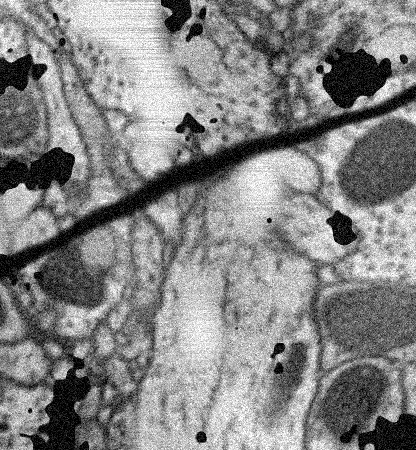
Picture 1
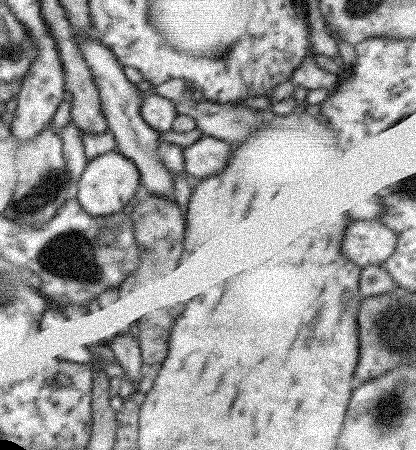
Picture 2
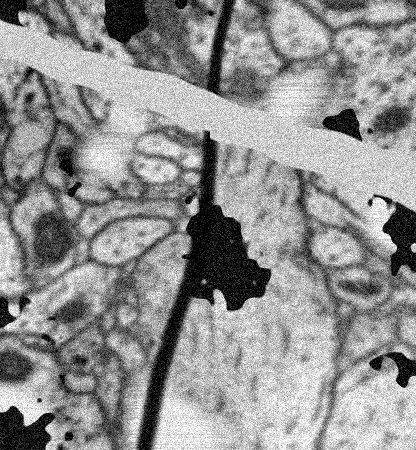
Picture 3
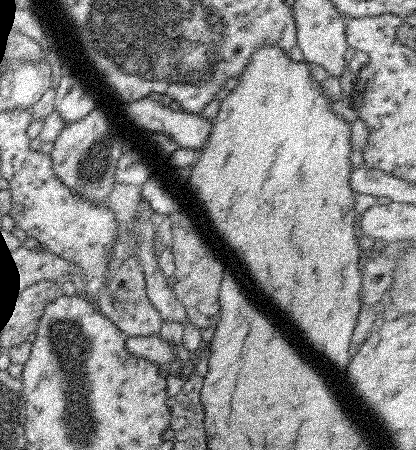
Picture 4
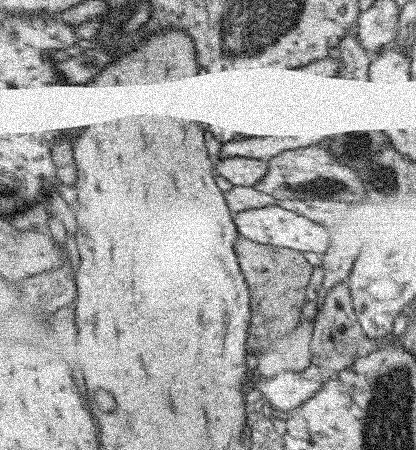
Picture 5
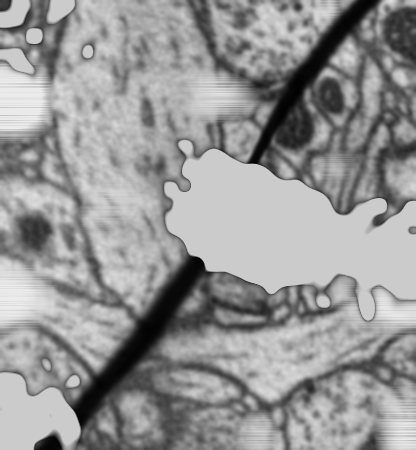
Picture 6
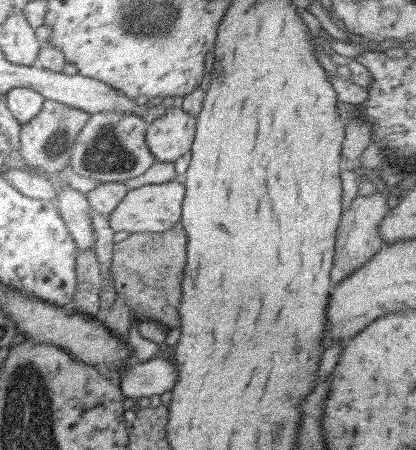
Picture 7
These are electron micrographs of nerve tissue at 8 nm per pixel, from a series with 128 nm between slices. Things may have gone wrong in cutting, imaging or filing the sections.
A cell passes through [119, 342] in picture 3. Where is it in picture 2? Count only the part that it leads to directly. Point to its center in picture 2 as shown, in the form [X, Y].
[123, 348]

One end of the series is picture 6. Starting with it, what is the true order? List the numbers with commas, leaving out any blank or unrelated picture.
6, 7, 5, 4, 3, 2, 1

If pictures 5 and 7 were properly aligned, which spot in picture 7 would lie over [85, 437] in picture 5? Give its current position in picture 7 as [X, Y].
[342, 417]

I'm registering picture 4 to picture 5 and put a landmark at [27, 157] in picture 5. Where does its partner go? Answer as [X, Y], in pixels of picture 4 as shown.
[402, 129]

